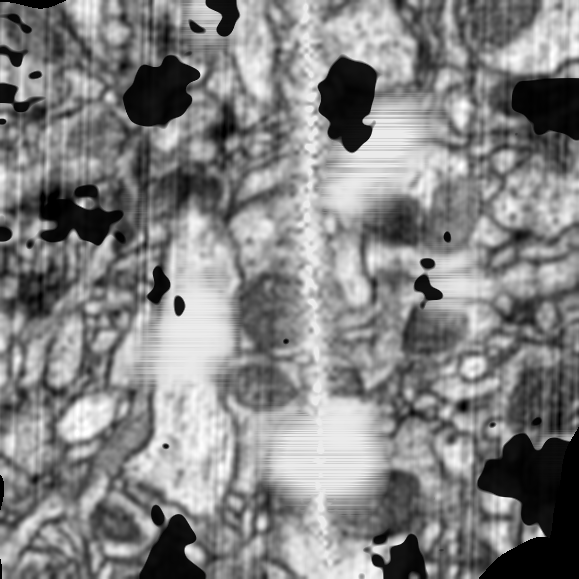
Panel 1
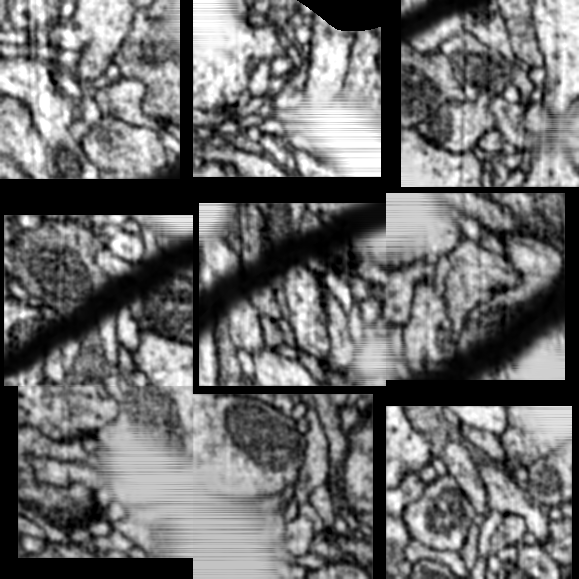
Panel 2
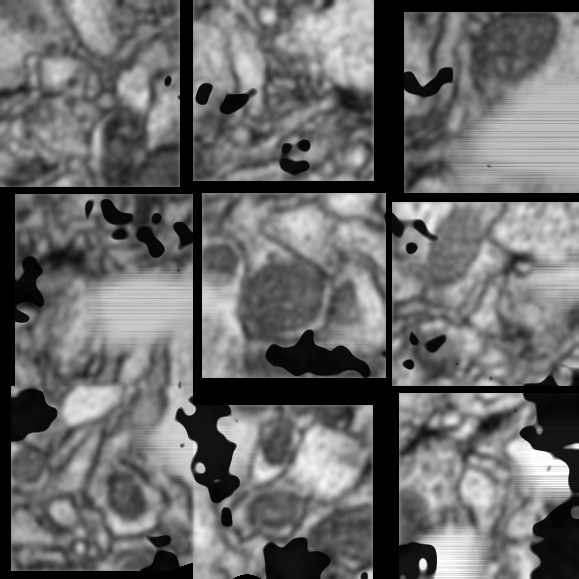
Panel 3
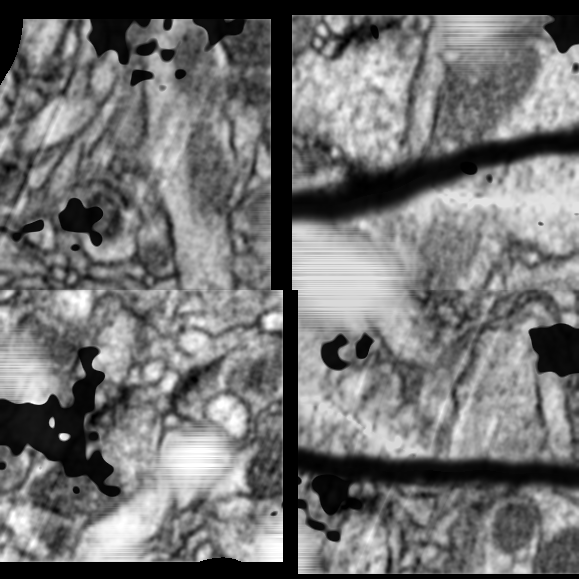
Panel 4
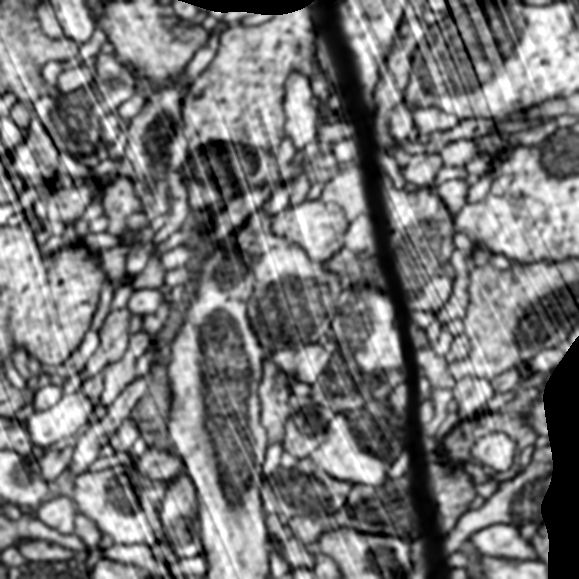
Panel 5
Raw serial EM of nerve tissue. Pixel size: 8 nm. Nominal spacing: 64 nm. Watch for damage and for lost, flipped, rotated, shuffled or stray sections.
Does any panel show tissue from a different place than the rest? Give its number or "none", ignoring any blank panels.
none

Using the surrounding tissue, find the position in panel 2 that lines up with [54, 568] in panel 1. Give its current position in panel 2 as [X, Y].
[511, 563]

